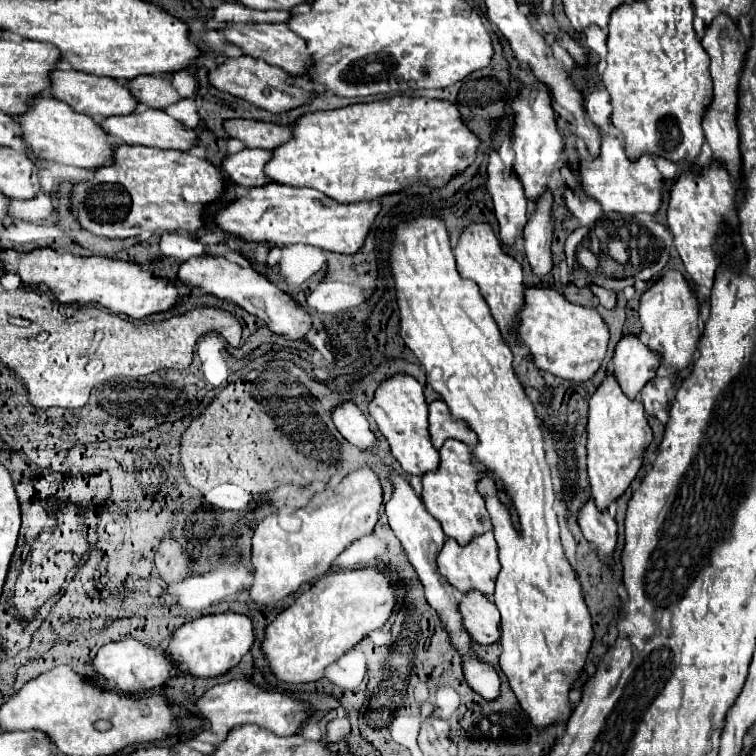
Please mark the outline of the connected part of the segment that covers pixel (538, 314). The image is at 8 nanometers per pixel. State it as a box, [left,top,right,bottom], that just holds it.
[511,287,609,383]

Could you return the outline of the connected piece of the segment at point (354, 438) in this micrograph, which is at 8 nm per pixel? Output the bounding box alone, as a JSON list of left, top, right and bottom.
[333,401,377,451]

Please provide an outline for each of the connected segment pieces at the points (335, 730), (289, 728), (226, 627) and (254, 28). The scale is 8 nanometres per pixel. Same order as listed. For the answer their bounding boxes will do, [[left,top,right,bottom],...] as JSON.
[[327,717,349,743],[193,681,309,745],[165,613,253,677],[217,23,307,75]]

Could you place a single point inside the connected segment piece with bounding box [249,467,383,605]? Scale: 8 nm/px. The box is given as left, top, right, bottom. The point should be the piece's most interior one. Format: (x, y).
(282, 559)

